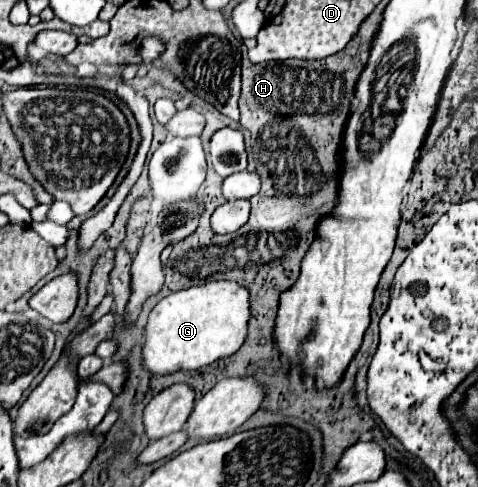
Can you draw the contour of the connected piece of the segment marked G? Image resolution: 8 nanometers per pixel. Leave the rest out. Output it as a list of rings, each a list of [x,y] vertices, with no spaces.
[[[210,281],[200,287],[188,287],[164,297],[150,313],[146,341],[142,347],[148,371],[168,375],[174,371],[192,371],[236,353],[248,333],[250,291],[236,281]]]

